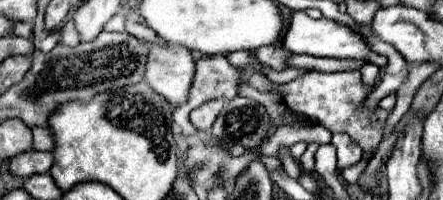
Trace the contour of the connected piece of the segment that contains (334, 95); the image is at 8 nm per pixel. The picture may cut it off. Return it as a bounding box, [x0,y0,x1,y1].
[247,71,391,157]

